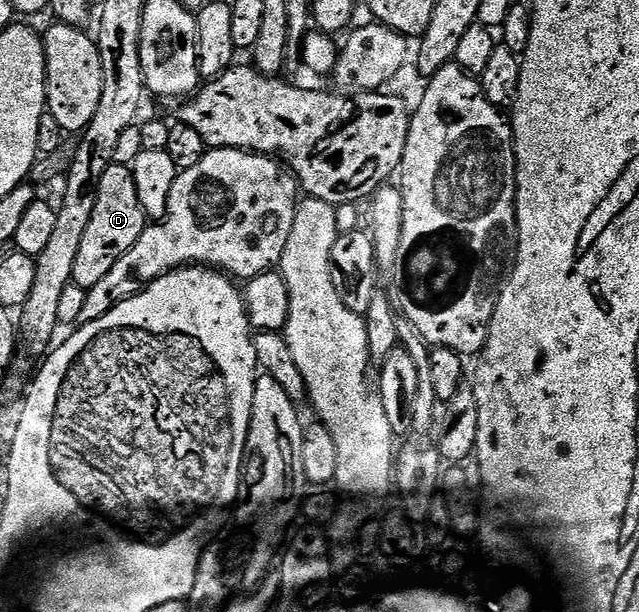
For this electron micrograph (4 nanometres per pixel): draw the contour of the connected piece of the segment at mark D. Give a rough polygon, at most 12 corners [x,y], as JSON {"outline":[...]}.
{"outline":[[111,162],[76,253],[92,289],[148,226],[138,179]]}

